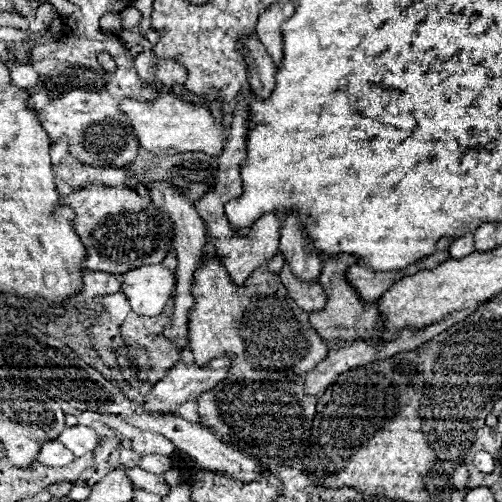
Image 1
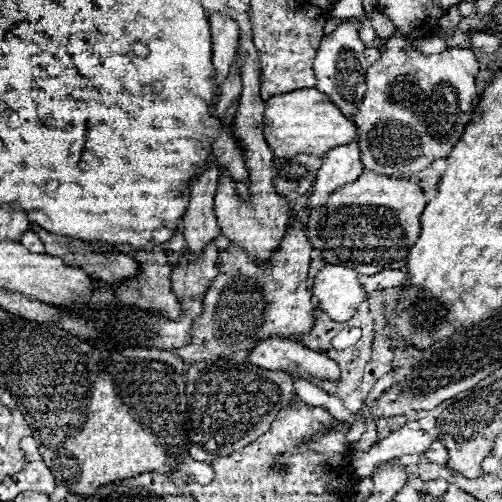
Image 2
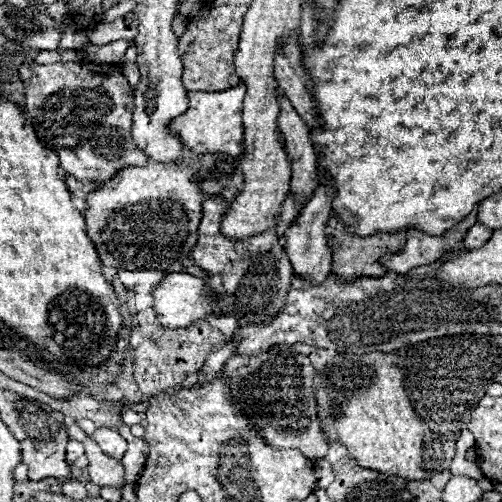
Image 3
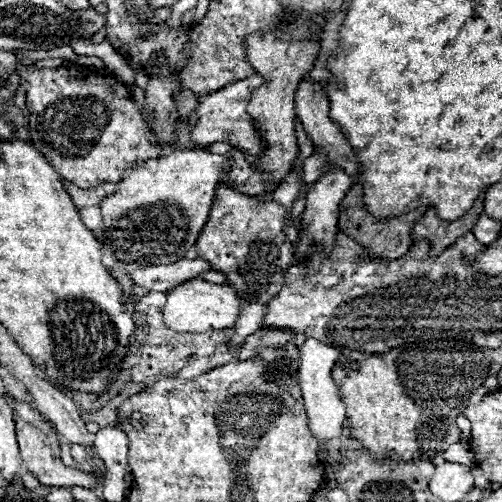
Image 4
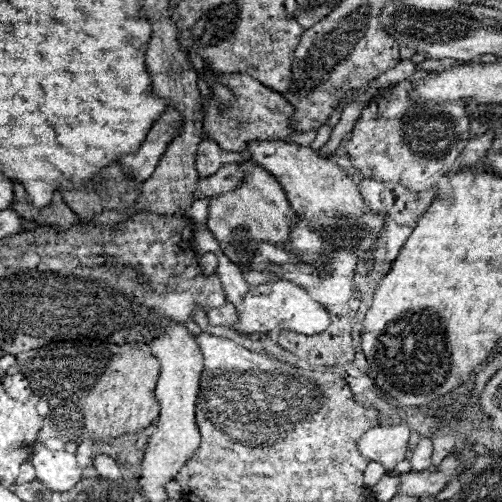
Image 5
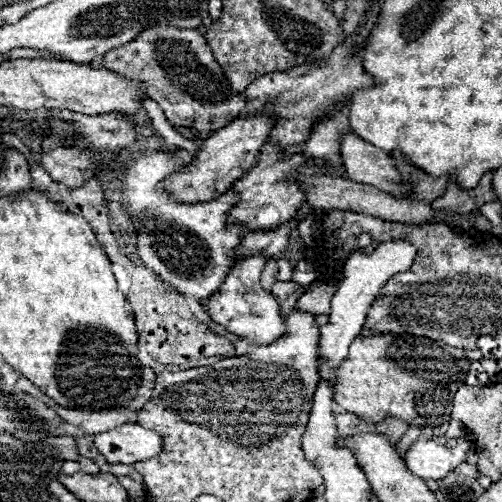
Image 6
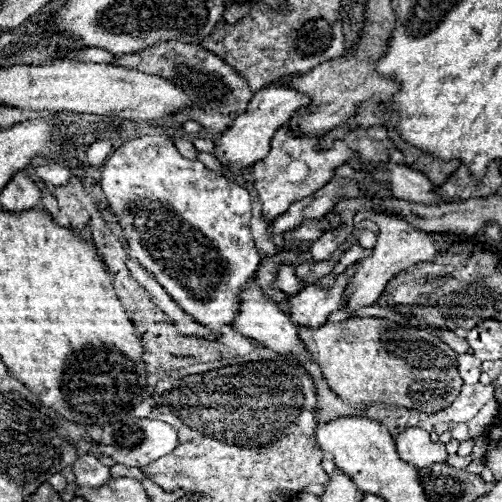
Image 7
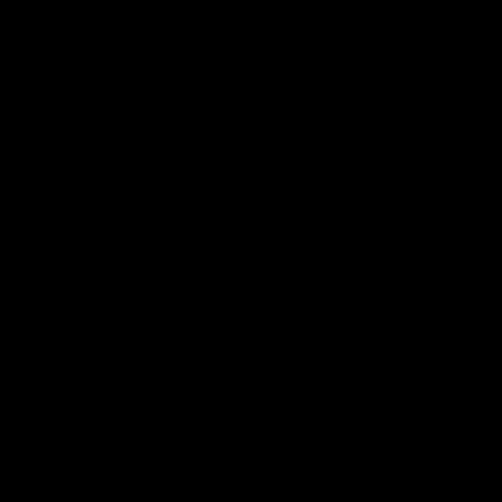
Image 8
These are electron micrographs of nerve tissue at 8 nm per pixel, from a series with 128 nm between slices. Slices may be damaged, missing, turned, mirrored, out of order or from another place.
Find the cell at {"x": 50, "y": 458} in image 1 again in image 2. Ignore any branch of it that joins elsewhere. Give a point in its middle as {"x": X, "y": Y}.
{"x": 437, "y": 454}

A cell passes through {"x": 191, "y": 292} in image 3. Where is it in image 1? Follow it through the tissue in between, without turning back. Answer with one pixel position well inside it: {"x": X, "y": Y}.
{"x": 150, "y": 288}

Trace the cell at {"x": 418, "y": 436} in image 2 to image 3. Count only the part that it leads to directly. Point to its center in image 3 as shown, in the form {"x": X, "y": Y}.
{"x": 112, "y": 444}

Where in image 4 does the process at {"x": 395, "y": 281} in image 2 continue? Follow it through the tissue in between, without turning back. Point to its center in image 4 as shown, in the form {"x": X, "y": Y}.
{"x": 156, "y": 278}

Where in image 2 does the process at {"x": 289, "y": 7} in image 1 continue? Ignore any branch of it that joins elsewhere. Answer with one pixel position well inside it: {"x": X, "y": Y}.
{"x": 224, "y": 31}

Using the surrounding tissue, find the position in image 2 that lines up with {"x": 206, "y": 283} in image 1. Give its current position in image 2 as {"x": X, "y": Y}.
{"x": 295, "y": 283}

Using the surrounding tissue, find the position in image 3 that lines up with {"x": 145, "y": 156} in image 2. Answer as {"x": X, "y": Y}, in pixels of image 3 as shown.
{"x": 356, "y": 156}

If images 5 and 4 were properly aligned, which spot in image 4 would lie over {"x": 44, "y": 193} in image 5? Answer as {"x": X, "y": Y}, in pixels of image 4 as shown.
{"x": 457, "y": 193}

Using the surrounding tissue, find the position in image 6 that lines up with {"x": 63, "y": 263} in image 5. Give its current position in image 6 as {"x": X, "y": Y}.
{"x": 438, "y": 263}

